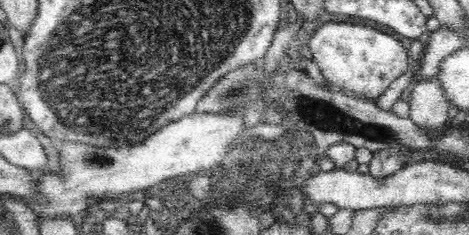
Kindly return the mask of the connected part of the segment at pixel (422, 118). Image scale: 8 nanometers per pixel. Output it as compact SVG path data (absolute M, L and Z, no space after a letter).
M432 77L427 81L416 81L406 97L409 101L409 118L422 131L442 128L452 114L452 101L444 95L442 81Z

